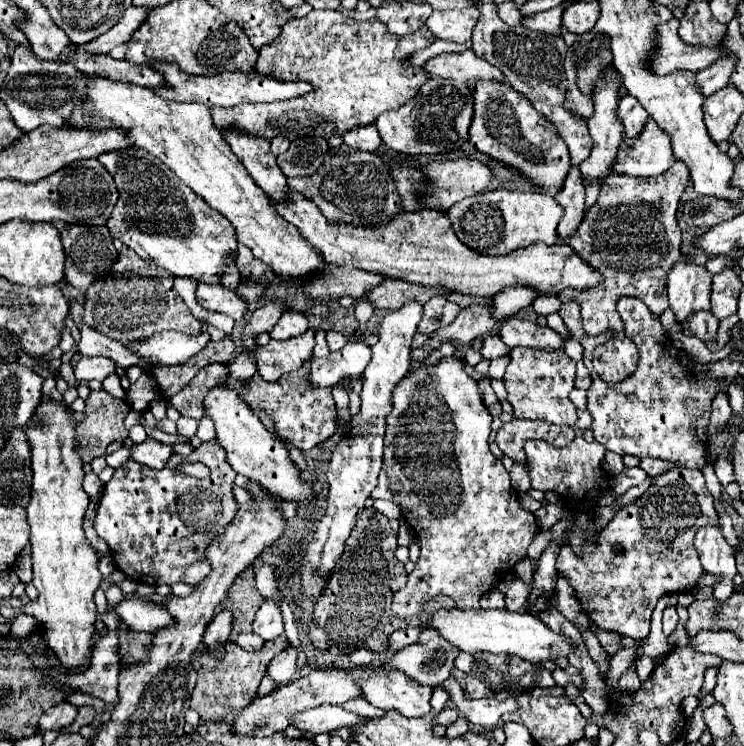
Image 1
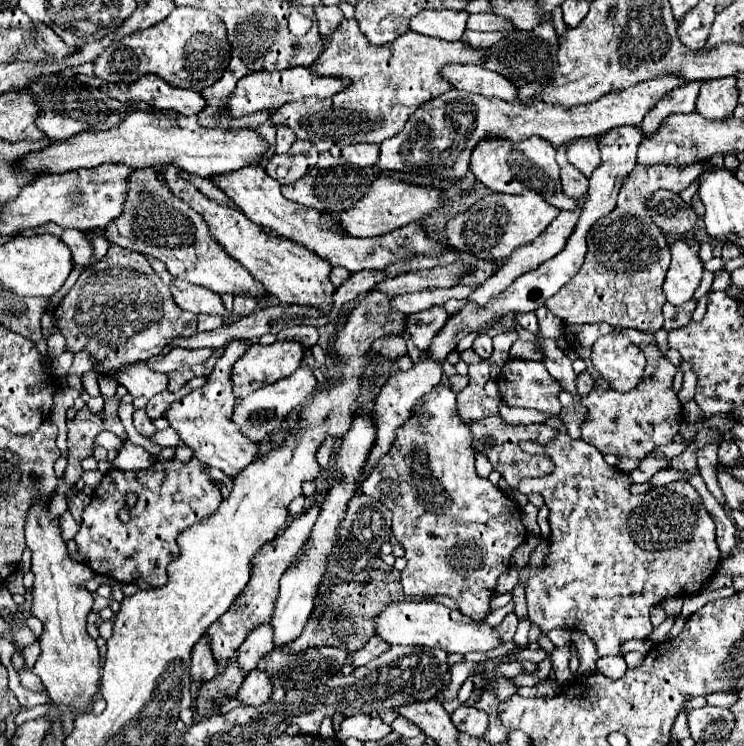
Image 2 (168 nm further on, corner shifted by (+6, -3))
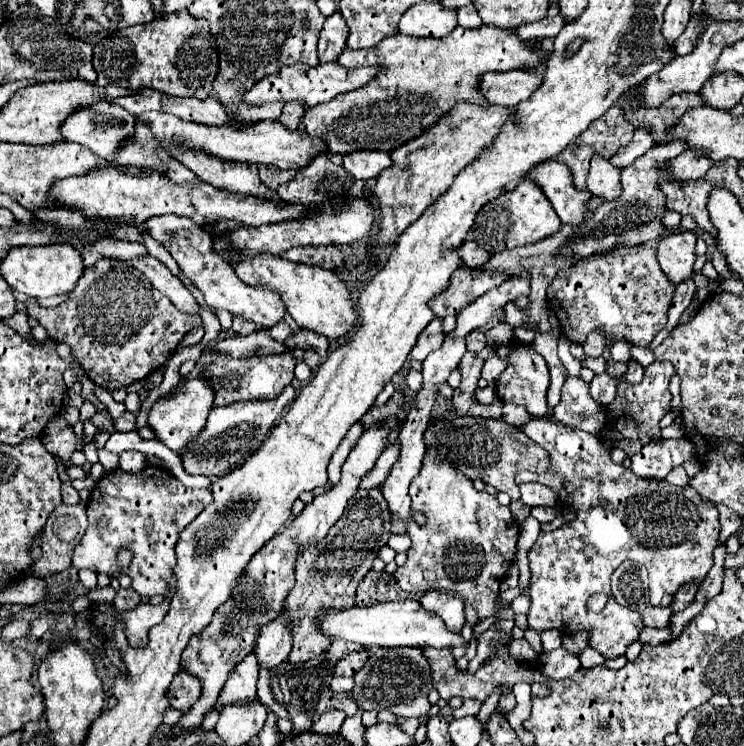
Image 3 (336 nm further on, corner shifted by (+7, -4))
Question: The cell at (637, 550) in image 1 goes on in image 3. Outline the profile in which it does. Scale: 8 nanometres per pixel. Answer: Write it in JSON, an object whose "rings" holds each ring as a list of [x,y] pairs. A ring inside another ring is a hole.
{"rings":[[[533,418],[521,430],[533,442],[537,442],[541,448],[549,452],[551,466],[547,474],[519,472],[517,484],[541,482],[557,494],[559,502],[565,508],[575,510],[575,518],[571,522],[565,522],[561,528],[549,534],[541,532],[537,542],[529,550],[531,580],[529,580],[529,588],[523,590],[523,594],[529,596],[531,600],[531,606],[527,612],[529,628],[539,634],[545,630],[559,630],[563,636],[587,632],[589,646],[595,648],[605,660],[623,656],[627,646],[637,640],[633,636],[639,636],[639,632],[645,625],[638,612],[619,606],[613,600],[611,574],[617,570],[617,566],[623,560],[635,560],[639,564],[645,564],[649,570],[649,580],[651,580],[651,586],[649,586],[651,604],[668,607],[673,600],[673,594],[679,590],[679,586],[701,582],[707,576],[709,568],[713,566],[713,548],[717,546],[719,530],[721,530],[717,508],[701,500],[701,496],[697,496],[697,492],[693,492],[693,488],[689,486],[679,488],[665,480],[649,482],[645,478],[637,478],[629,468],[621,464],[613,464],[609,450],[597,440],[595,434],[587,434],[569,426],[561,426],[547,418]],[[597,592],[605,592],[609,600],[599,614],[593,614],[587,608],[587,600]]]}

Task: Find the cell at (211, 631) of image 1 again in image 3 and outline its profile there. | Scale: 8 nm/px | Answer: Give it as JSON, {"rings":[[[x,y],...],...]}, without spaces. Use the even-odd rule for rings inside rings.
{"rings":[[[181,670],[173,684],[169,686],[169,698],[171,698],[171,706],[187,712],[199,698],[201,698],[201,680],[197,680],[195,676],[189,676],[189,672]]]}

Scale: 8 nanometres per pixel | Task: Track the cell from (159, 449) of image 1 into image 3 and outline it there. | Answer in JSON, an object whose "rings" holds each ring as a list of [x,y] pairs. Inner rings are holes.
{"rings":[[[129,450],[129,452],[121,452],[119,454],[119,468],[125,470],[125,472],[141,472],[143,468],[147,466],[147,456],[141,454],[141,452],[135,452],[135,450]]]}

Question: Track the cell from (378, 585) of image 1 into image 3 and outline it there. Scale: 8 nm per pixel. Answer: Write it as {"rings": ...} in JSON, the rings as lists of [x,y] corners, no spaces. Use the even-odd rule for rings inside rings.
{"rings":[[[369,570],[367,576],[359,582],[357,596],[355,596],[355,604],[357,606],[369,606],[369,604],[385,602],[385,600],[403,600],[407,596],[409,594],[403,592],[397,586],[393,574]]]}

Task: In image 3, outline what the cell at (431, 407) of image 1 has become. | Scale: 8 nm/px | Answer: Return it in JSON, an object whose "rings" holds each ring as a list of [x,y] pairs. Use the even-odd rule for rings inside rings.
{"rings":[[[433,448],[425,452],[423,466],[419,474],[413,478],[413,484],[409,486],[409,496],[411,496],[411,512],[425,514],[427,524],[417,526],[413,518],[407,520],[405,534],[411,538],[411,548],[407,550],[407,562],[399,566],[397,572],[393,574],[401,590],[411,594],[441,590],[465,598],[475,608],[479,620],[493,616],[495,600],[499,596],[499,584],[505,578],[511,564],[515,562],[515,552],[517,552],[519,526],[515,526],[511,510],[501,506],[495,496],[475,490],[473,482],[461,472],[457,472],[457,468],[453,468],[453,464],[449,464],[449,460],[445,460],[445,456],[437,454],[437,450]]]}

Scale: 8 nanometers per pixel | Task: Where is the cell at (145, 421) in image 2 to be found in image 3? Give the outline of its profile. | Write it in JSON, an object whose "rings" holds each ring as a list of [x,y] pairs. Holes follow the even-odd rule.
{"rings":[[[125,412],[119,420],[115,420],[117,432],[131,432],[131,430],[135,430],[137,428],[135,420],[137,420],[137,416],[133,412]]]}

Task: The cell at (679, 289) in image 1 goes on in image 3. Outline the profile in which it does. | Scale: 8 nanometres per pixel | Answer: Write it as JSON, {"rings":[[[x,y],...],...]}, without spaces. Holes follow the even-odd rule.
{"rings":[[[679,232],[679,234],[671,234],[659,240],[657,260],[665,276],[675,286],[693,276],[695,242],[697,242],[697,236],[693,232]]]}

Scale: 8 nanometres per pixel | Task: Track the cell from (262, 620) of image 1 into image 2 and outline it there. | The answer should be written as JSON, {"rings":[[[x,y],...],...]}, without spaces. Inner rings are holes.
{"rings":[[[262,625],[262,627],[254,629],[254,633],[250,633],[246,643],[242,643],[242,647],[238,649],[238,655],[236,655],[236,663],[242,671],[250,673],[258,667],[258,661],[262,657],[266,657],[268,653],[272,653],[270,625]]]}

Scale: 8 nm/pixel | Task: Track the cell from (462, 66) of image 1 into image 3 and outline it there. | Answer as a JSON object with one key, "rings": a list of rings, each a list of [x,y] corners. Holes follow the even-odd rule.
{"rings":[[[519,70],[487,72],[479,80],[479,90],[491,104],[515,108],[535,92],[541,80],[541,74],[529,74]]]}

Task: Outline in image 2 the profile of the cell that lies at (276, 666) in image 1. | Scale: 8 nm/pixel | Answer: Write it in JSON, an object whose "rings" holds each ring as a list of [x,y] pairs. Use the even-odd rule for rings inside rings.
{"rings":[[[254,671],[254,675],[248,675],[242,683],[242,687],[236,693],[236,699],[246,707],[260,707],[266,703],[272,695],[274,687],[268,675],[262,675],[262,671]]]}

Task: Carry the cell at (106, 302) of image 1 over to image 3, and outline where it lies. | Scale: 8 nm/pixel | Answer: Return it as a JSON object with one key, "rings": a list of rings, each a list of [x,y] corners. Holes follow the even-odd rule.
{"rings":[[[101,258],[91,268],[87,268],[77,282],[77,288],[73,288],[63,304],[55,308],[41,308],[37,306],[35,298],[29,298],[27,308],[29,316],[39,320],[49,338],[53,338],[55,342],[65,342],[87,376],[97,386],[109,390],[125,388],[137,380],[147,378],[149,372],[155,372],[167,362],[167,358],[177,350],[189,330],[201,326],[201,316],[179,312],[165,296],[161,296],[161,292],[157,292],[157,288],[149,284],[149,280],[145,280],[145,276],[141,276],[141,272],[137,272],[135,268],[127,268],[127,264],[117,258]]]}

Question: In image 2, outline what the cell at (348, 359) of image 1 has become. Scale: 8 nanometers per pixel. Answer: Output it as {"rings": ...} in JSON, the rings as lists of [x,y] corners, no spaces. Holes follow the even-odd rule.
{"rings":[[[302,365],[294,375],[280,379],[274,385],[266,385],[260,387],[258,391],[250,393],[244,399],[238,399],[234,405],[234,413],[232,413],[232,421],[238,425],[238,429],[254,443],[260,443],[262,439],[266,439],[272,431],[278,431],[282,421],[296,411],[298,407],[302,407],[316,391],[316,381],[312,375],[312,369],[308,365]]]}

